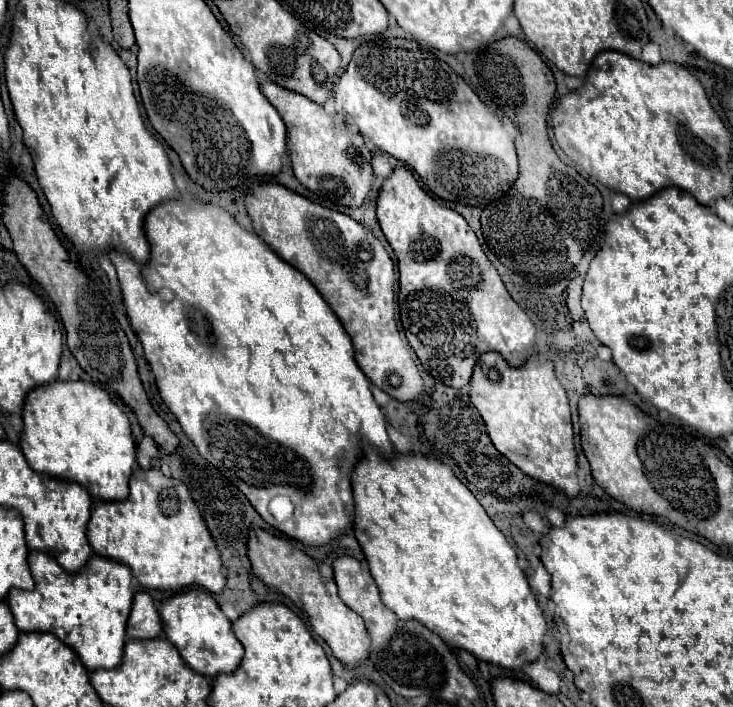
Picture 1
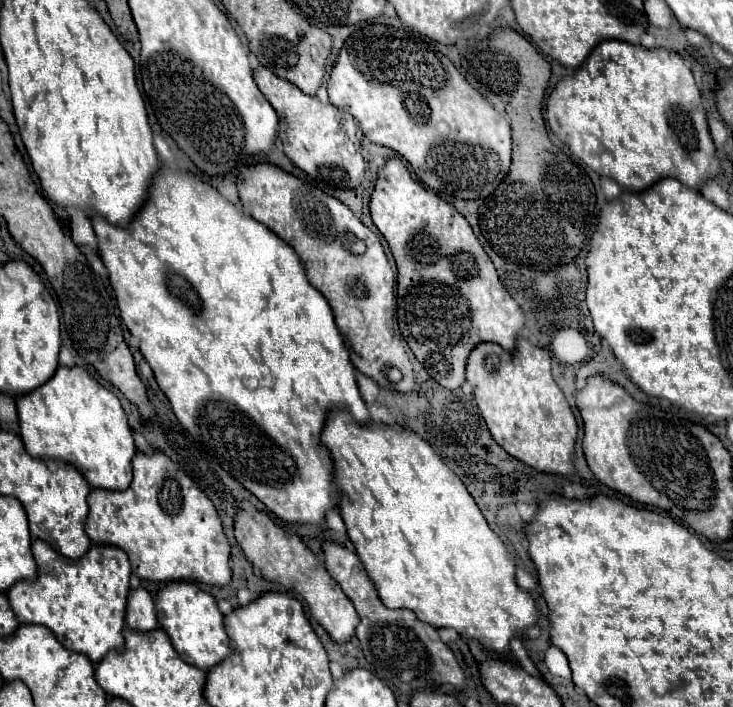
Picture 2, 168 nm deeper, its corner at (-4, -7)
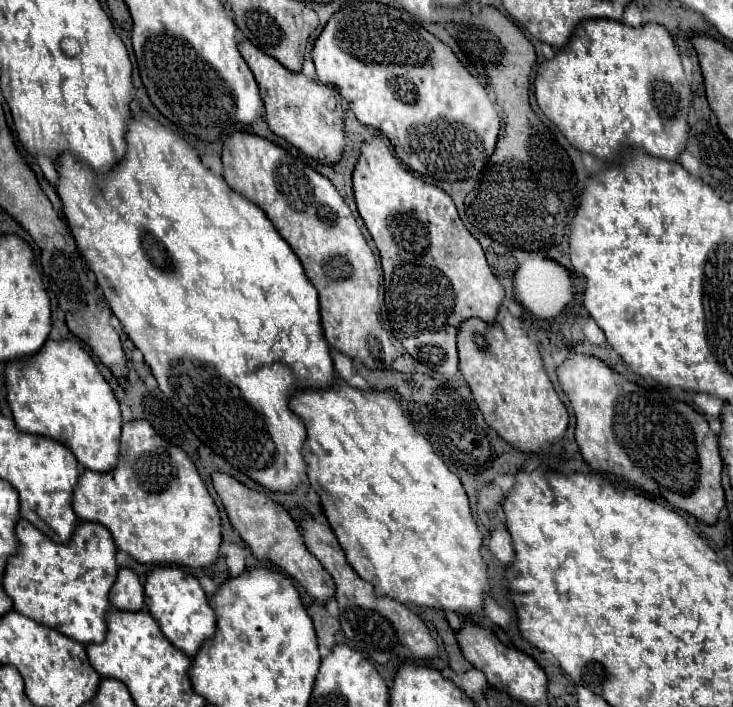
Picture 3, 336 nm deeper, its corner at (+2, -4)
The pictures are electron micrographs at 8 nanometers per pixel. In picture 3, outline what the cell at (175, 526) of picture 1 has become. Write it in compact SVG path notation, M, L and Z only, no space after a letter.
M132 420L122 424L122 446L120 460L114 470L98 474L94 470L84 470L78 478L72 496L72 506L78 520L98 522L106 526L116 546L142 564L172 564L190 568L214 564L220 548L220 514L188 454L158 436L146 420Z

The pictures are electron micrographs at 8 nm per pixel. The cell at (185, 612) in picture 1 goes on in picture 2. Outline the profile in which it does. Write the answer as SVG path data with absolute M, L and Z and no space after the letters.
M168 583L158 591L156 615L160 627L168 633L174 649L178 651L178 655L182 655L182 659L186 659L186 663L202 671L210 671L214 665L232 655L232 647L224 629L224 615L220 613L216 599L210 593L198 589L198 585Z

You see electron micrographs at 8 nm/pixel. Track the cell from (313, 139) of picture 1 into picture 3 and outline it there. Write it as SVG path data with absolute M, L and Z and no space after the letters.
M250 40L238 44L242 58L248 62L250 70L256 76L260 96L266 108L266 122L270 130L292 146L302 150L308 158L320 160L322 164L334 164L340 160L344 150L344 110L346 102L336 92L336 88L320 84L318 80L308 80L304 72L288 72L278 60L260 52Z

